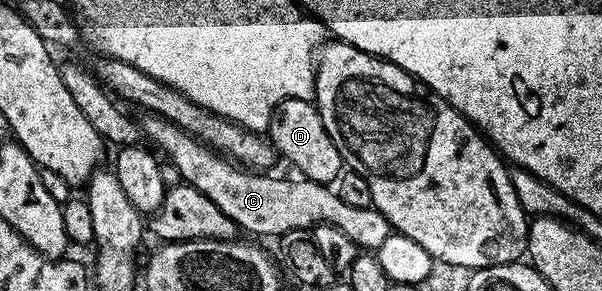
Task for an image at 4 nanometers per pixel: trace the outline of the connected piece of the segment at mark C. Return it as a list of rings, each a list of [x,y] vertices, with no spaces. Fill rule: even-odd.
[[[147,113],[144,118],[141,121],[144,138],[148,142],[153,141],[167,155],[168,159],[175,164],[176,171],[183,176],[180,178],[186,184],[197,187],[197,191],[201,191],[201,195],[205,195],[205,199],[213,199],[213,203],[217,203],[217,207],[221,207],[221,211],[225,211],[225,215],[229,215],[229,219],[233,219],[235,226],[242,232],[244,229],[245,232],[256,233],[259,237],[277,239],[281,235],[285,235],[285,231],[310,230],[317,225],[332,225],[345,231],[345,235],[349,235],[349,239],[353,239],[353,243],[359,246],[360,250],[377,251],[381,247],[381,243],[385,243],[385,239],[389,239],[389,235],[393,231],[389,219],[385,219],[385,215],[381,215],[379,209],[353,207],[349,203],[343,202],[341,195],[337,195],[330,184],[306,179],[290,181],[287,177],[267,177],[271,175],[263,171],[252,171],[247,167],[240,167],[236,162],[220,155],[210,145],[204,145],[202,141],[191,137],[181,127],[169,123],[169,119],[159,117],[156,113]]]

